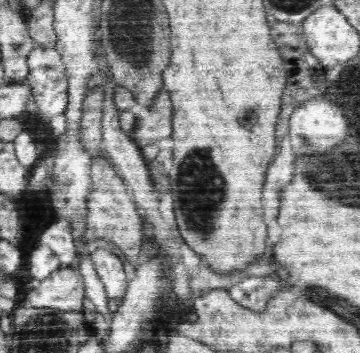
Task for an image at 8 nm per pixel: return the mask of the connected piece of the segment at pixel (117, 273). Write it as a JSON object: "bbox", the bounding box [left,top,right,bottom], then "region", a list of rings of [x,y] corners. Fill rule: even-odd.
{"bbox":[91,245,129,304],"region":[[[93,245],[91,261],[100,281],[104,284],[107,297],[121,304],[126,296],[129,282],[127,282],[124,265],[120,258]]]}

